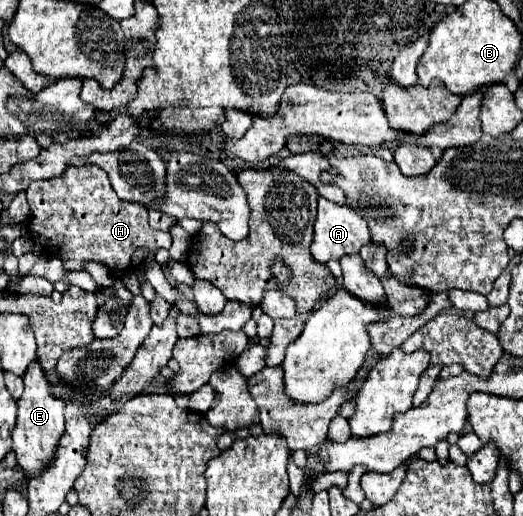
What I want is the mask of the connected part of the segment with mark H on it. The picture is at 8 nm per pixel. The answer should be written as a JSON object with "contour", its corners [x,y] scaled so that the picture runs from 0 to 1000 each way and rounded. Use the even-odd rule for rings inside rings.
{"contour":[[[136,320],[113,343],[63,351],[48,374],[59,401],[52,436],[63,467],[105,490],[124,521],[155,521],[163,506],[189,506],[228,533],[250,517],[250,494],[262,479],[285,486],[327,479],[323,448],[289,444],[273,397],[231,390],[189,320]]]}

